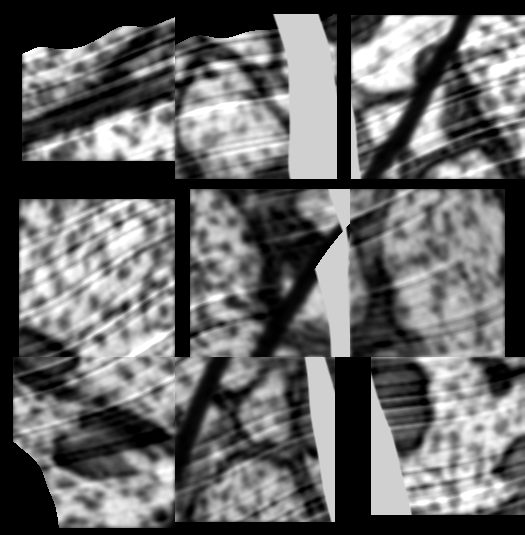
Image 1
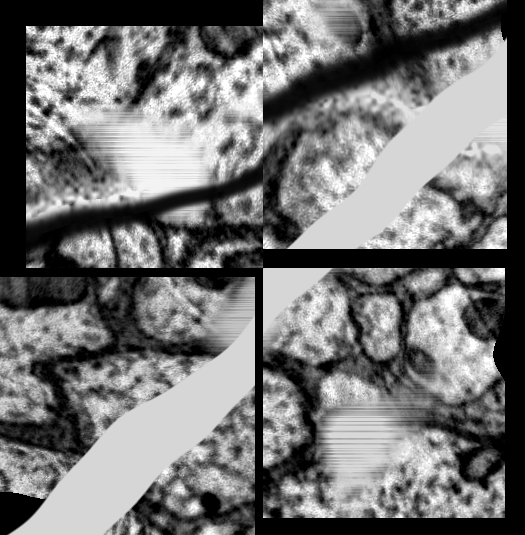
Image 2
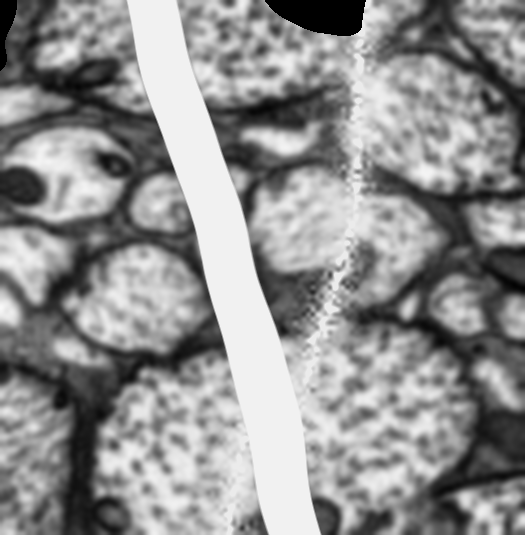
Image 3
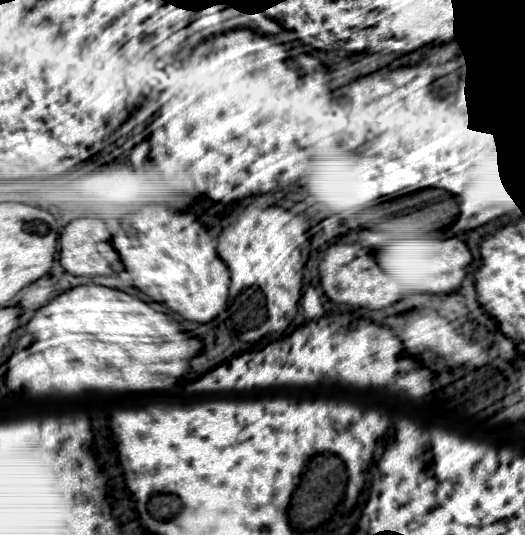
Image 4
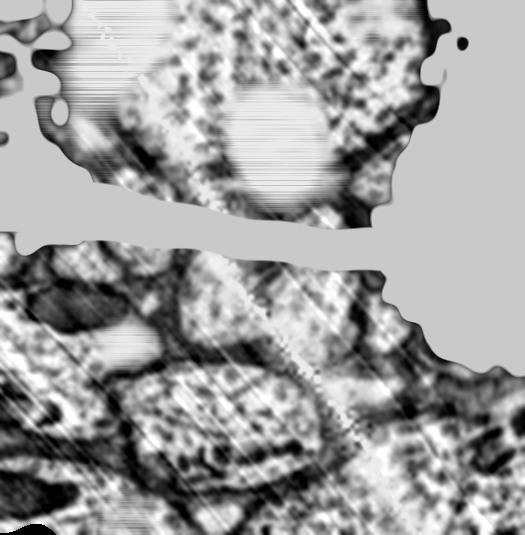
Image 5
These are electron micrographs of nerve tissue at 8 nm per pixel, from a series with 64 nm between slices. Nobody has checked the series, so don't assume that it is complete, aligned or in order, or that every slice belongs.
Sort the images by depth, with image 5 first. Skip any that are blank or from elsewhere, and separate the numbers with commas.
5, 1, 2, 4, 3

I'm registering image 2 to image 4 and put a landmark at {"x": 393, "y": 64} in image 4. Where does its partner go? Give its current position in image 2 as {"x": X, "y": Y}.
{"x": 7, "y": 427}

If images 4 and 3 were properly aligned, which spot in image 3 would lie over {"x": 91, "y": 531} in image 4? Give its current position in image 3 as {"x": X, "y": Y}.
{"x": 36, "y": 504}

